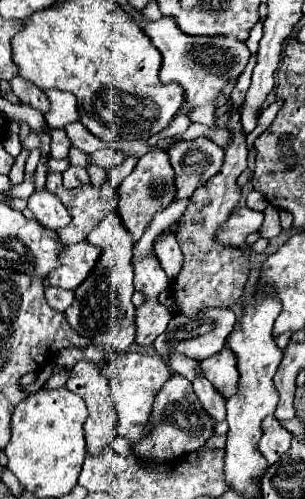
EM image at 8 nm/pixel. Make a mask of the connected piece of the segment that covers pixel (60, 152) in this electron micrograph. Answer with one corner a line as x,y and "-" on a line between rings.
52,130
50,136
52,136
52,142
50,142
50,148
52,150
50,150
50,154
54,158
68,158
68,152
72,148
72,142
66,136
66,132
64,130

